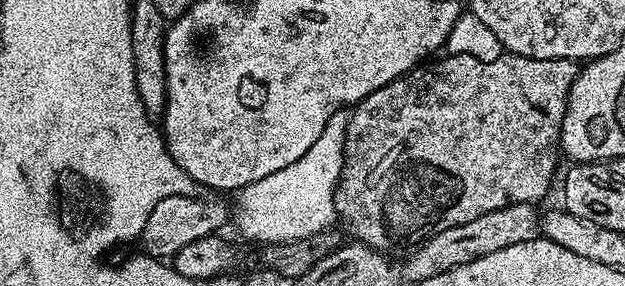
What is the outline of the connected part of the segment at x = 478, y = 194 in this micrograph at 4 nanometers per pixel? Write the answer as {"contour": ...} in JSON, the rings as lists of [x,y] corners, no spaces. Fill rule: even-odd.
{"contour":[[[503,53],[498,59],[479,59],[476,55],[446,54],[445,59],[438,58],[434,67],[422,65],[414,67],[395,81],[375,89],[367,98],[352,108],[349,116],[349,129],[345,138],[345,164],[341,170],[341,179],[337,182],[335,209],[337,219],[349,226],[349,231],[358,243],[374,247],[376,251],[397,253],[400,247],[420,245],[443,229],[455,225],[467,225],[483,213],[503,209],[512,203],[540,204],[540,199],[549,191],[553,183],[553,174],[557,171],[558,144],[561,142],[561,130],[567,113],[569,90],[577,77],[578,64],[572,59],[536,59],[512,53]]]}

